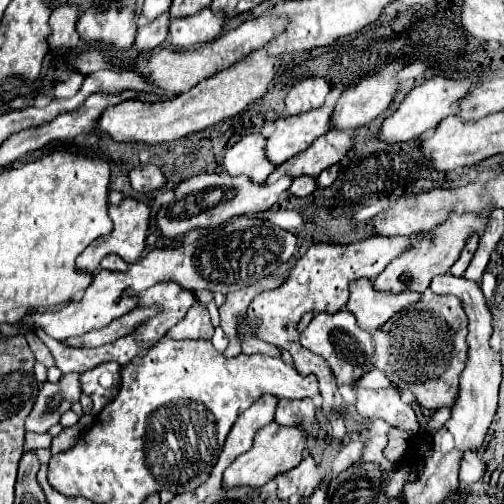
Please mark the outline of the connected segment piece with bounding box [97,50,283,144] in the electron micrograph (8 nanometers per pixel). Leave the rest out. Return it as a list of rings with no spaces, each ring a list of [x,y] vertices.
[[[255,50],[255,52],[247,54],[243,60],[239,60],[237,64],[233,64],[231,68],[221,70],[221,72],[201,80],[189,92],[183,92],[163,104],[143,104],[139,100],[127,100],[123,104],[107,108],[103,112],[103,116],[99,118],[97,132],[105,134],[117,142],[159,144],[159,142],[179,140],[193,132],[205,130],[223,118],[239,114],[247,104],[261,98],[267,92],[269,82],[273,80],[273,76],[281,64],[283,64],[281,58],[271,58],[263,50]]]

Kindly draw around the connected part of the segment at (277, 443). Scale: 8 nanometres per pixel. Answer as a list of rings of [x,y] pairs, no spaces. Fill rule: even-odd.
[[[269,422],[267,426],[259,428],[259,432],[255,434],[251,450],[237,456],[235,462],[225,470],[223,486],[227,486],[227,488],[235,488],[235,486],[257,488],[259,486],[261,488],[265,482],[273,480],[279,472],[287,472],[287,470],[295,468],[299,464],[299,460],[303,458],[303,452],[307,450],[307,442],[309,442],[309,436],[299,426],[289,428],[289,426],[279,426],[277,422]]]

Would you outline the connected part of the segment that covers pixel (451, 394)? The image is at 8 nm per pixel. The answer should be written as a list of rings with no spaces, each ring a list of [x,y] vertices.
[[[433,296],[429,302],[419,300],[395,314],[373,334],[375,368],[387,374],[397,388],[413,392],[415,400],[429,410],[451,406],[457,396],[459,376],[465,368],[467,316],[455,296]]]

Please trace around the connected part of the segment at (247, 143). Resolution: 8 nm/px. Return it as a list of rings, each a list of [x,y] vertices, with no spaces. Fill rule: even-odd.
[[[249,134],[241,138],[223,158],[223,170],[231,176],[245,174],[251,180],[267,180],[267,176],[275,170],[275,164],[265,156],[265,136]]]

